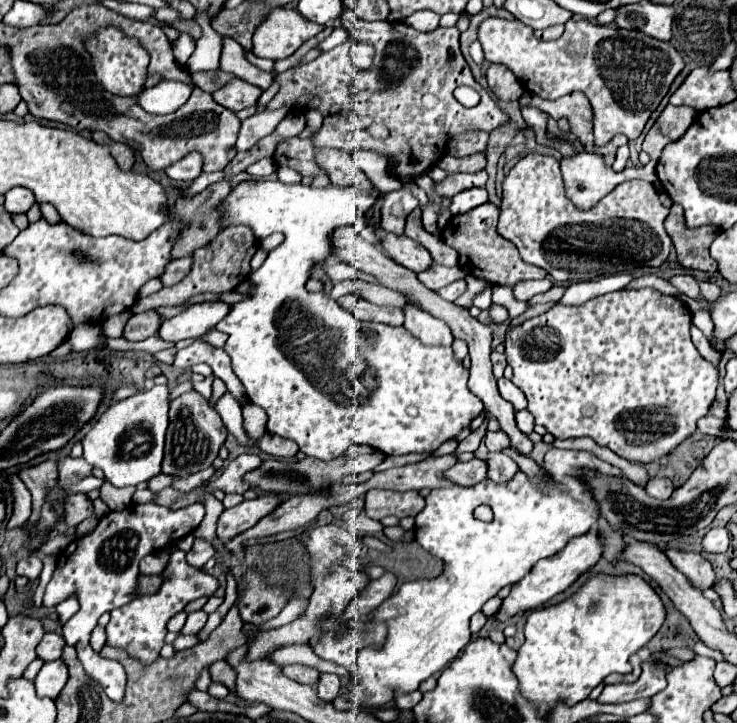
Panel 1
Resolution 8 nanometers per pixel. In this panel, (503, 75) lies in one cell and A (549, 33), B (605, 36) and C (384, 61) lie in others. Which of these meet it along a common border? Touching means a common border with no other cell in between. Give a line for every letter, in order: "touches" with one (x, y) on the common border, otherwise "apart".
A: apart
B: touches (510, 71)
C: touches (489, 90)

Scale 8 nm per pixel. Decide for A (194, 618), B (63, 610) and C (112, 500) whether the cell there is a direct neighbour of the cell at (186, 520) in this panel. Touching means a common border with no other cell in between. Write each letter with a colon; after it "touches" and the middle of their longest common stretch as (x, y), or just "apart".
A: apart
B: touches (78, 603)
C: touches (124, 508)

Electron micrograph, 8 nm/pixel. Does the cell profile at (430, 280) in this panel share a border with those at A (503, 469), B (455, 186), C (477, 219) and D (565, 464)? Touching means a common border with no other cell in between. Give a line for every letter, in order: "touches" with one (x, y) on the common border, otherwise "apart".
A: apart
B: apart
C: touches (463, 269)
D: apart

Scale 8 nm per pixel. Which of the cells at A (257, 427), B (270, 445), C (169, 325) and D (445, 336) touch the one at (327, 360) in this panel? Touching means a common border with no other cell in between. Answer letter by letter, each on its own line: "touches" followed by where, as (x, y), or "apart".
A: touches (264, 411)
B: touches (285, 437)
C: touches (224, 316)
D: touches (421, 341)

